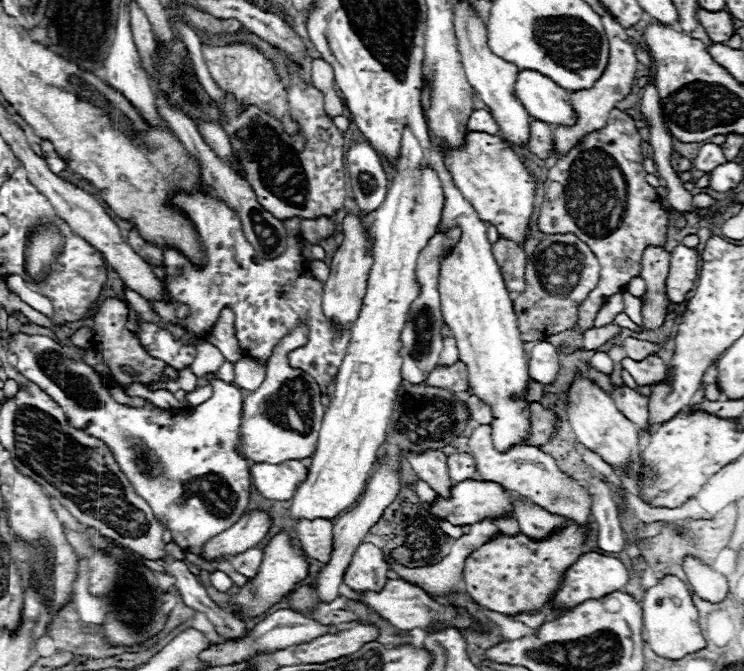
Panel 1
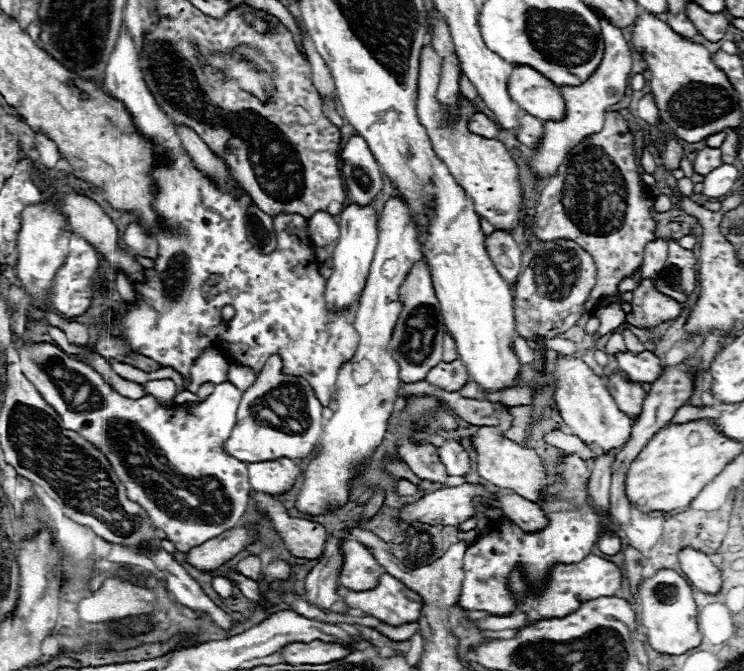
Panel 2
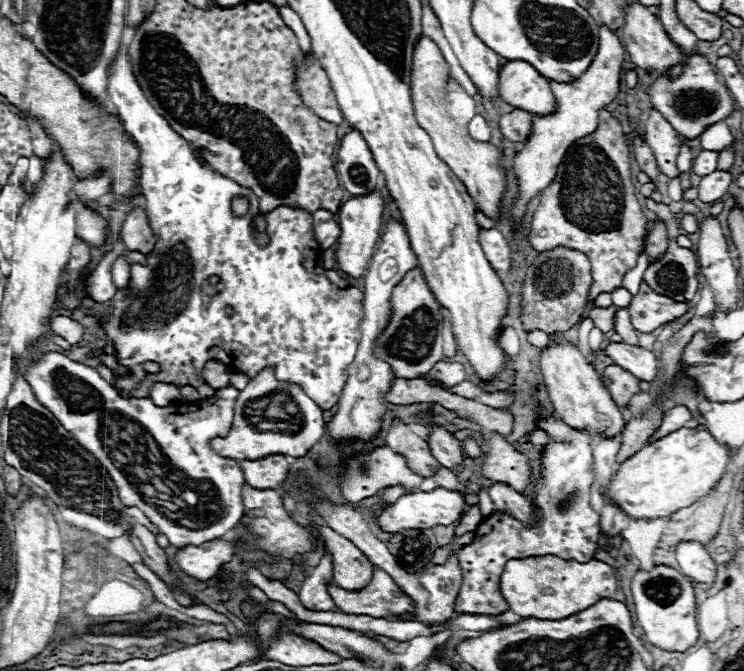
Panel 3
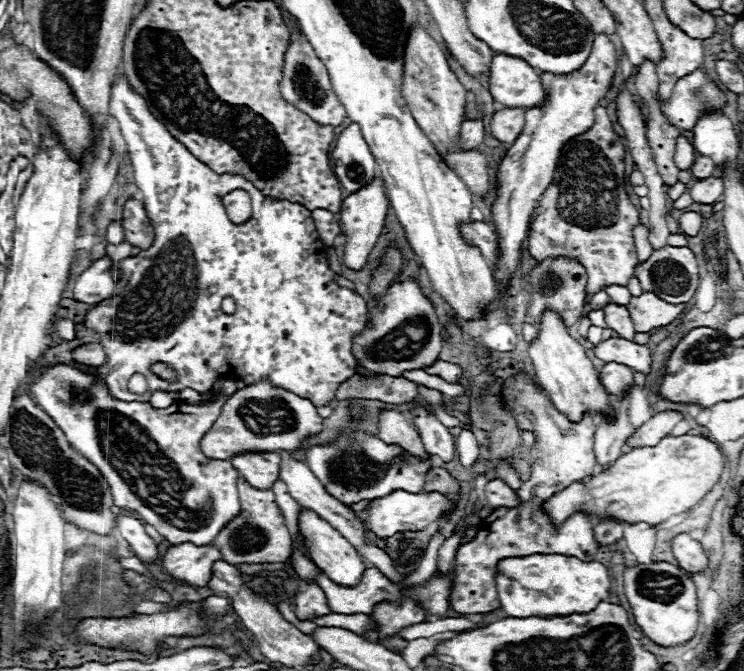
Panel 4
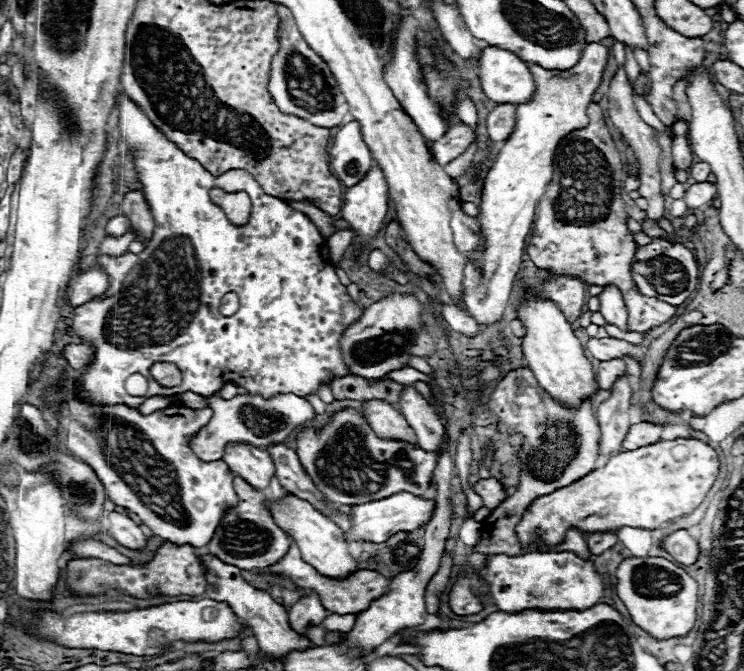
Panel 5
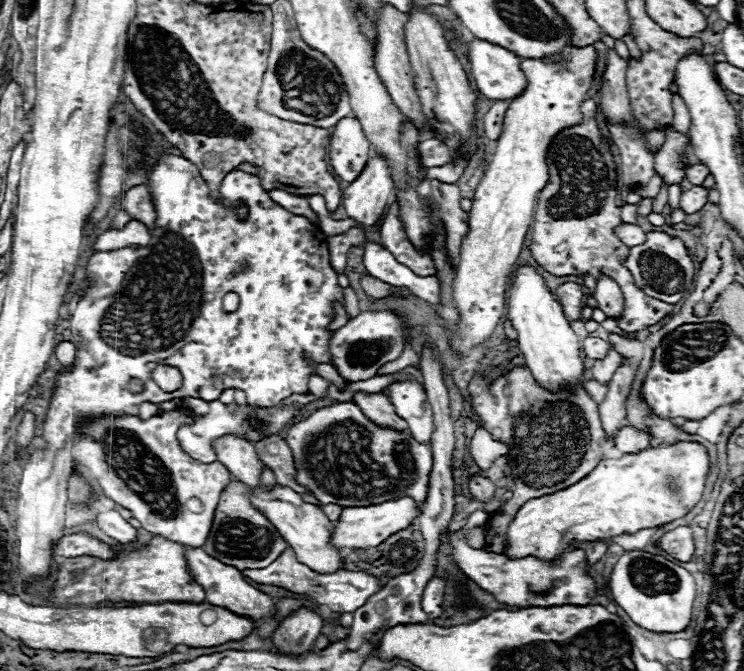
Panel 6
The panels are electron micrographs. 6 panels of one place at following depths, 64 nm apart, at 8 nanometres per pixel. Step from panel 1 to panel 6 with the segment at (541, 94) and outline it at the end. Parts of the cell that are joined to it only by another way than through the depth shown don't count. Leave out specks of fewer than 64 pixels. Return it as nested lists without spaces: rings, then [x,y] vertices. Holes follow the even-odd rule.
[[[474,40],[468,44],[468,58],[472,64],[472,74],[476,80],[478,90],[490,98],[490,100],[512,100],[520,96],[526,90],[526,76],[520,68],[520,58],[512,54],[510,50],[504,50],[502,46],[484,42],[484,40]]]

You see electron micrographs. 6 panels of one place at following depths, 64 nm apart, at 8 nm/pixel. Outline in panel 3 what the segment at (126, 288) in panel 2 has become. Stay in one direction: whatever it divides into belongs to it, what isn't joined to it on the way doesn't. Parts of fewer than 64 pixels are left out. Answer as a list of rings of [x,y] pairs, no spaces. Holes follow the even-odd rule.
[[[118,258],[112,266],[112,280],[114,280],[116,288],[126,288],[128,278],[130,278],[130,264],[124,258]]]

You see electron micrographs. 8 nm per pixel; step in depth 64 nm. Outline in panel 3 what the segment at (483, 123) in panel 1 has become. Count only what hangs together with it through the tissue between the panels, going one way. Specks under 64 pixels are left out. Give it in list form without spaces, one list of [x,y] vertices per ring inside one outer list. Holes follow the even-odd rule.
[[[476,114],[476,116],[468,122],[468,134],[470,134],[474,140],[486,142],[486,140],[490,138],[490,132],[492,132],[492,128],[488,126],[486,118],[480,116],[480,114]]]

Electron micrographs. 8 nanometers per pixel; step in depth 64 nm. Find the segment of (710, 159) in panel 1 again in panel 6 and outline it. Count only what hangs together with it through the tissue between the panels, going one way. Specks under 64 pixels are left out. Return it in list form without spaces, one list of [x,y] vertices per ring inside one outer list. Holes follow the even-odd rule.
[[[692,164],[692,166],[686,168],[686,178],[688,178],[694,186],[700,186],[708,174],[710,174],[710,170],[708,170],[708,166],[704,166],[704,164]]]

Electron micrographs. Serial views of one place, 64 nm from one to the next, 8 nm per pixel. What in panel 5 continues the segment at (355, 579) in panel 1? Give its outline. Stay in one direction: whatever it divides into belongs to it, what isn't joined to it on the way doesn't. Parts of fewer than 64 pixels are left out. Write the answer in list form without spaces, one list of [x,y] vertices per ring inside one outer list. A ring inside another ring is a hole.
[[[288,494],[284,502],[280,502],[280,504],[270,502],[268,506],[270,506],[270,512],[272,512],[276,524],[296,540],[296,544],[302,552],[302,558],[308,564],[312,564],[320,574],[330,576],[330,578],[348,578],[350,574],[354,574],[358,570],[356,560],[348,552],[348,542],[344,540],[342,530],[332,520],[322,516],[312,504]]]

